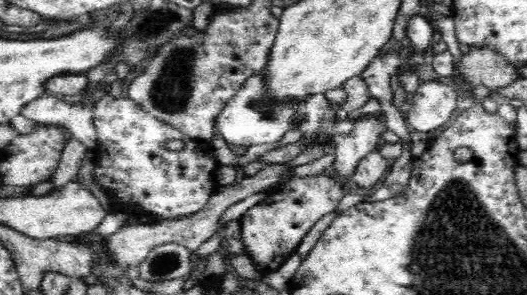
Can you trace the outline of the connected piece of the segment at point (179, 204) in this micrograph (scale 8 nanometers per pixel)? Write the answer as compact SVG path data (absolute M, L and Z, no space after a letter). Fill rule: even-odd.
M106 95L97 99L95 110L92 112L98 142L98 147L95 148L95 179L105 191L112 208L127 214L141 212L158 220L185 218L189 214L203 210L217 188L214 172L219 165L213 154L202 150L198 145L198 140L179 132L175 126L168 125L167 122L151 116L147 110L141 109L128 96L111 97ZM171 140L185 142L185 148L179 151L169 150L166 144Z

